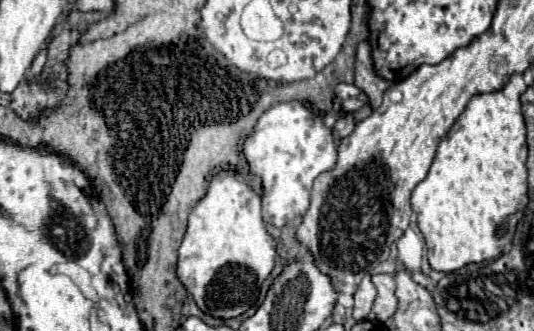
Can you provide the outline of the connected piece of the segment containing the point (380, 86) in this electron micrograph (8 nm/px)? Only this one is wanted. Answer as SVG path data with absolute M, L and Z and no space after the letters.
M360 42L358 44L358 50L356 50L356 70L354 70L354 74L356 74L354 84L368 94L370 106L372 108L378 108L382 104L384 92L390 88L390 82L384 80L384 78L380 78L374 72L368 42Z

